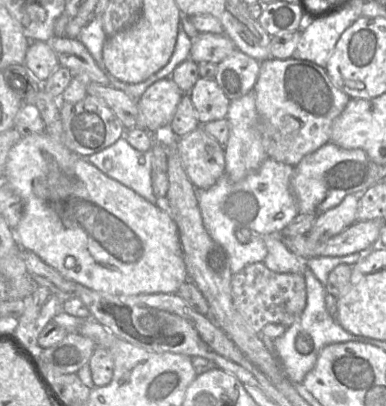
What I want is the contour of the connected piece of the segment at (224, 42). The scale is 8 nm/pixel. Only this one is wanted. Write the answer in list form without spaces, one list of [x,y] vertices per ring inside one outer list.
[[[199,33],[192,39],[189,58],[198,64],[201,62],[218,64],[235,50],[234,43],[225,34]]]

